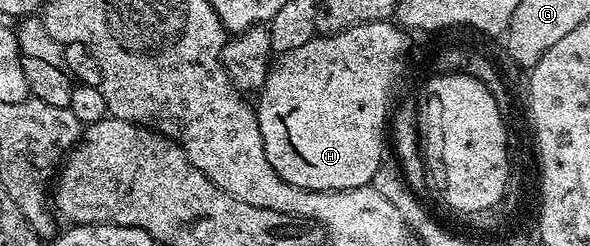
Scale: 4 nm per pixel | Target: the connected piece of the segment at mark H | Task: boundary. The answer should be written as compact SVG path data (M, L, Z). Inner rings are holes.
M393 21L385 22L359 22L356 26L350 26L346 30L339 30L336 34L324 34L315 36L308 40L308 44L303 44L301 48L296 48L292 52L281 55L271 65L266 73L266 79L262 89L257 91L256 113L258 116L258 127L260 136L264 140L264 152L268 156L268 164L276 168L276 172L288 184L296 188L308 188L309 190L347 190L348 188L360 188L369 186L374 181L376 172L382 167L384 155L382 155L382 145L388 142L388 115L391 113L390 93L394 90L394 85L398 82L398 77L402 74L402 69L406 66L406 57L410 54L410 38L403 27Z

